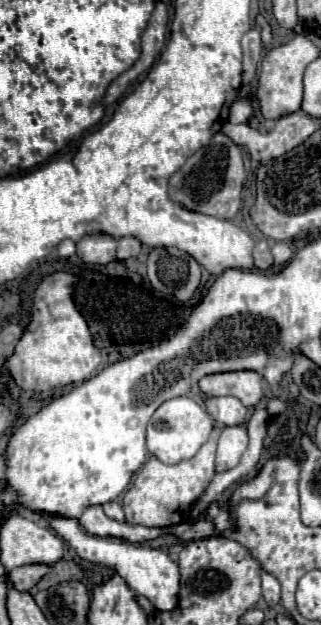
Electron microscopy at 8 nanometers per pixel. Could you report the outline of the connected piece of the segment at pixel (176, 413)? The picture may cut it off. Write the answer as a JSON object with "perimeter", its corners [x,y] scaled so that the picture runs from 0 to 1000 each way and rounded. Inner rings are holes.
{"perimeter":[[[542,635],[530,642],[511,642],[486,654],[486,661],[461,677],[461,722],[517,744],[561,741],[561,731],[617,725],[629,709],[648,706],[660,683],[667,683],[667,674],[642,661],[642,654],[629,654],[611,642],[586,635]],[[604,658],[617,661],[604,664]]]}

